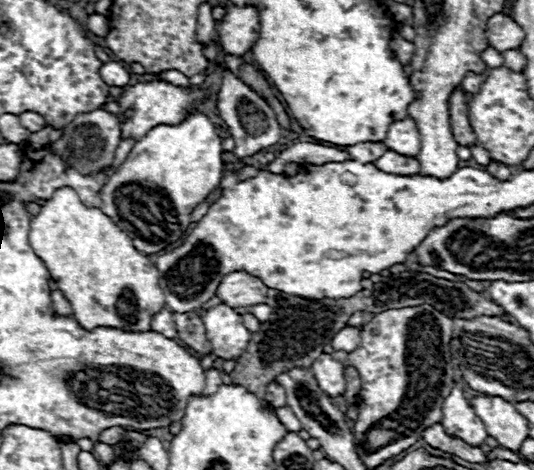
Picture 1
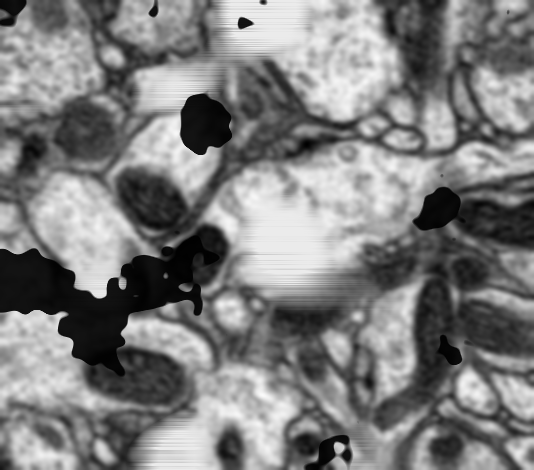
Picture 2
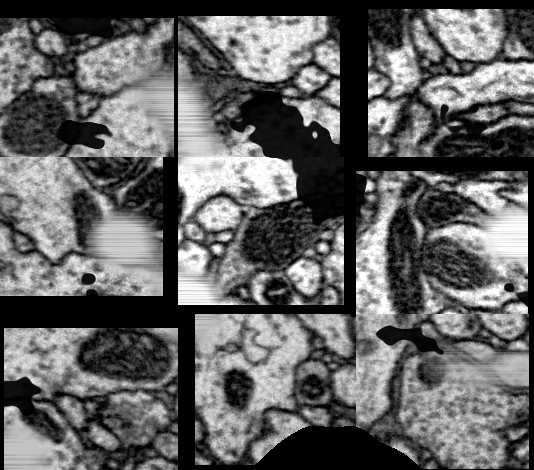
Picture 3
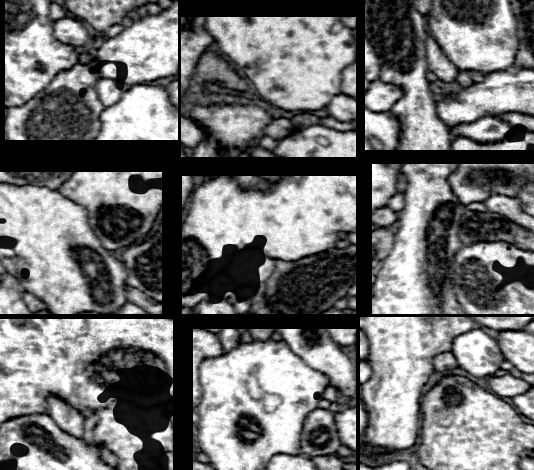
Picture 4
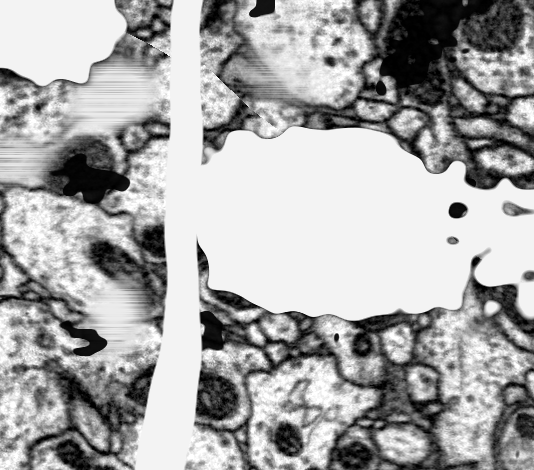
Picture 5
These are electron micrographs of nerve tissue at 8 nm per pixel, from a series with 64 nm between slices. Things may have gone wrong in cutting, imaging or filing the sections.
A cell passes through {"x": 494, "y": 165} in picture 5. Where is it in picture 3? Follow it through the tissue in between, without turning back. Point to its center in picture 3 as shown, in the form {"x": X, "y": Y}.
{"x": 488, "y": 115}

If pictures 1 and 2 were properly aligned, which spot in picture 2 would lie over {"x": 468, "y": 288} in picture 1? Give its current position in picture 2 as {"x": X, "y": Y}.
{"x": 475, "y": 261}

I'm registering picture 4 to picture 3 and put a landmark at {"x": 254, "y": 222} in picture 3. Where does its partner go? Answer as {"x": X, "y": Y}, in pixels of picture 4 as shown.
{"x": 282, "y": 278}

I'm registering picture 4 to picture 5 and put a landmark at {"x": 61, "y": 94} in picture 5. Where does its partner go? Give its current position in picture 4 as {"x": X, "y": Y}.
{"x": 41, "y": 50}

